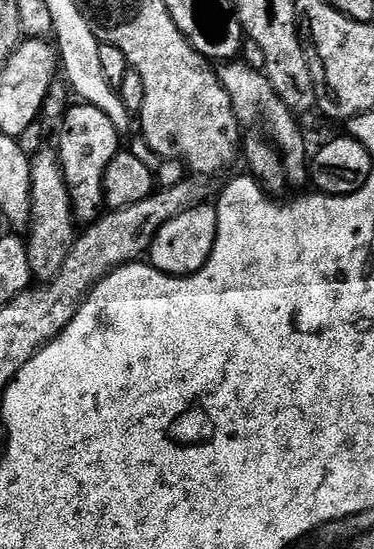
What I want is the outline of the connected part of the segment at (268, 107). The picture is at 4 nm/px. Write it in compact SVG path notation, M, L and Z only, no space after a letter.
M225 61L216 68L221 78L223 89L231 97L231 105L235 109L238 120L245 125L253 125L256 119L262 119L264 126L271 132L271 138L276 143L283 157L283 169L287 169L287 177L295 188L308 184L311 179L311 147L305 144L305 135L301 132L298 116L289 110L287 105L275 93L271 81L260 70L251 68L244 61Z

